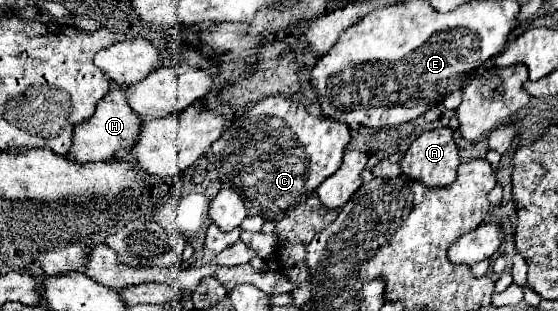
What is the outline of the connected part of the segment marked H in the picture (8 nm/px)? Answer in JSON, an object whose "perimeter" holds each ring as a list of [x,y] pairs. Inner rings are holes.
{"perimeter":[[[115,83],[115,87],[111,87],[109,93],[97,103],[97,111],[93,113],[93,117],[85,121],[79,127],[79,131],[73,133],[73,147],[67,157],[79,163],[109,161],[115,157],[117,151],[133,145],[139,133],[141,133],[141,117],[133,115],[133,109],[125,103],[125,87]]]}

